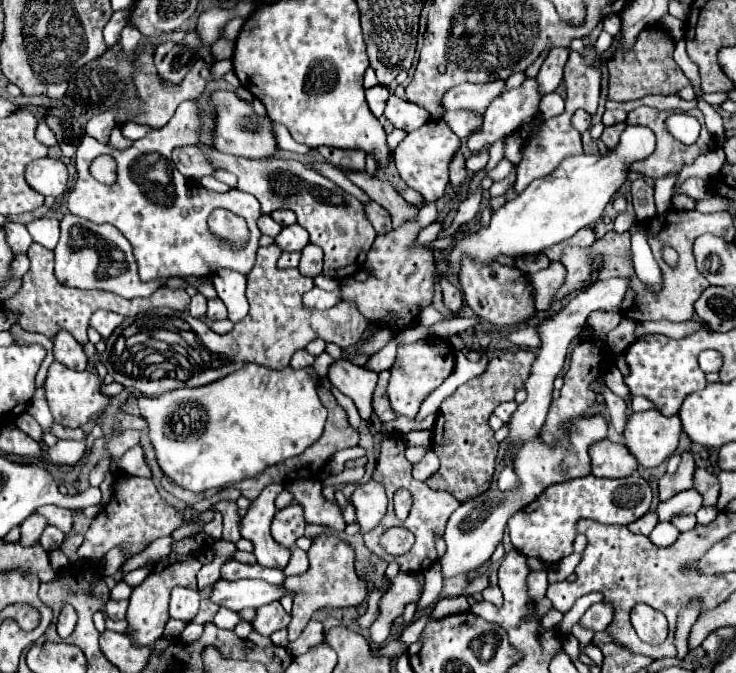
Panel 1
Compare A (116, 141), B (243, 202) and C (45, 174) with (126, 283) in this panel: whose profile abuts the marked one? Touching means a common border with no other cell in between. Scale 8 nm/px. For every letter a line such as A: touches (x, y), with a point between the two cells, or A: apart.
A: apart
B: touches (101, 223)
C: apart

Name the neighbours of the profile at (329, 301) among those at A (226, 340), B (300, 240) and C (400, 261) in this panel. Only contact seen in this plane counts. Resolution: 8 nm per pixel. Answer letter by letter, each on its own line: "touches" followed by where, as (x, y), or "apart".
A: touches (312, 308)
B: apart
C: touches (341, 291)

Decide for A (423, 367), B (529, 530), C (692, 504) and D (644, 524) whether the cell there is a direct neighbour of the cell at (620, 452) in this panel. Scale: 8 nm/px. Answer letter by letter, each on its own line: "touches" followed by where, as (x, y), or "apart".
A: apart
B: touches (612, 478)
C: apart
D: apart

